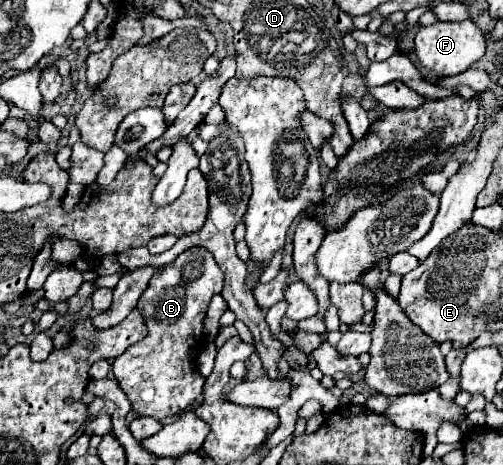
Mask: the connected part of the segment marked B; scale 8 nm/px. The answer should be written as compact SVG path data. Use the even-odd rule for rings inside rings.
M191 247L187 251L183 251L173 263L161 267L149 281L149 287L143 291L143 295L139 297L137 309L145 319L145 325L149 329L147 337L139 343L135 343L133 347L129 347L123 355L119 355L113 361L113 375L119 383L119 387L123 389L123 393L127 395L133 411L141 417L153 417L157 421L169 417L169 415L177 415L183 413L187 409L193 407L195 399L201 395L205 379L203 375L197 371L197 355L201 349L201 343L205 343L205 333L203 333L203 321L205 321L205 313L209 307L209 301L213 295L221 293L223 289L223 275L221 275L221 267L217 267L213 255L209 255L209 251L205 247Z

